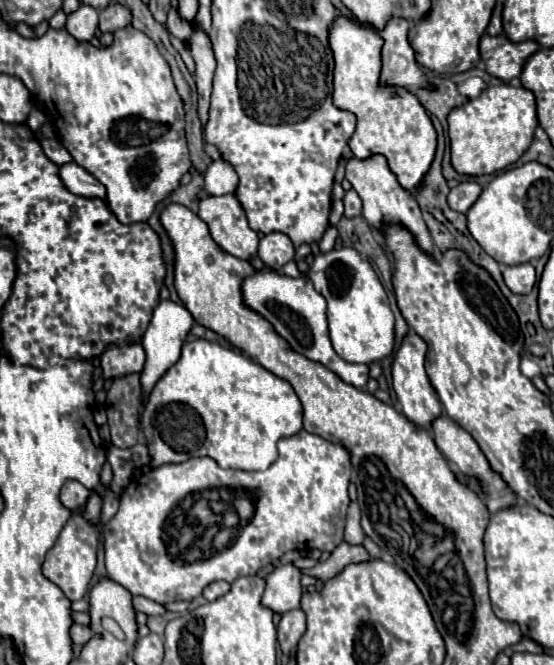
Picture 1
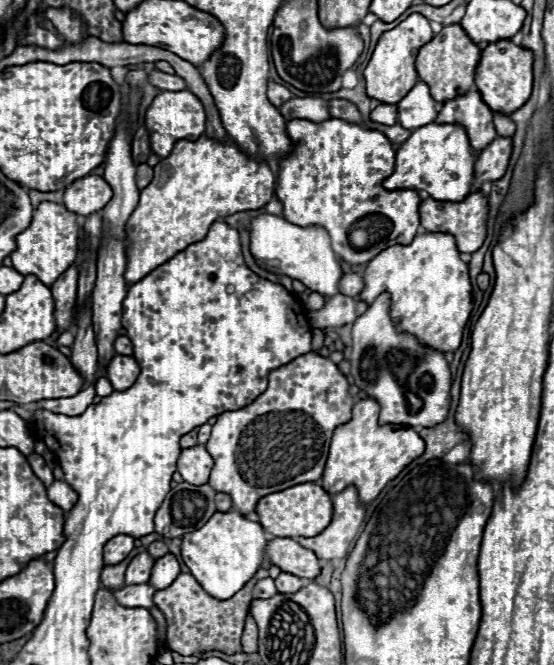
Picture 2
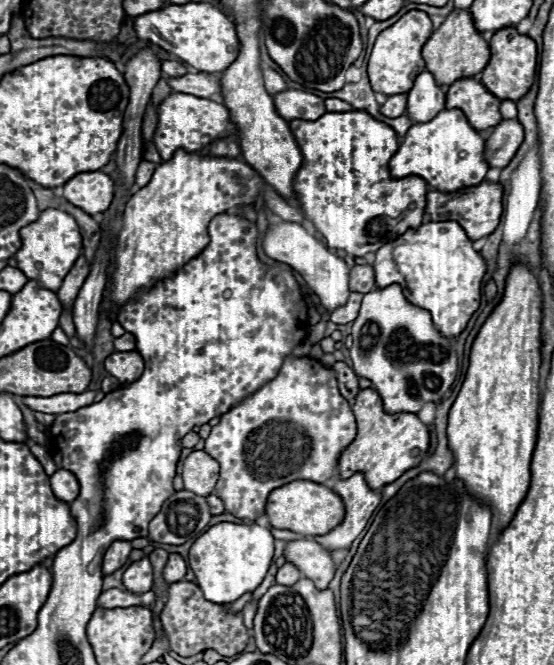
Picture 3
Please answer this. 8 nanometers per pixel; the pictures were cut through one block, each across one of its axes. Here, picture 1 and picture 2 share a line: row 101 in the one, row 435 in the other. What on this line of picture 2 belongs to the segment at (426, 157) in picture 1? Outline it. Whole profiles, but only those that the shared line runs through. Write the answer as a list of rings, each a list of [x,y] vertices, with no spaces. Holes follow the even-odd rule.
[[[366,398],[356,402],[356,406],[352,408],[352,418],[342,424],[342,428],[336,428],[334,436],[332,436],[332,444],[330,444],[330,454],[328,454],[328,462],[322,474],[322,488],[328,494],[338,494],[348,486],[354,486],[358,492],[358,500],[360,504],[370,504],[380,490],[384,490],[384,486],[396,478],[414,458],[418,458],[424,452],[424,440],[414,432],[414,428],[394,428],[394,426],[380,426],[378,424],[378,414],[380,414],[380,406],[376,400]]]

